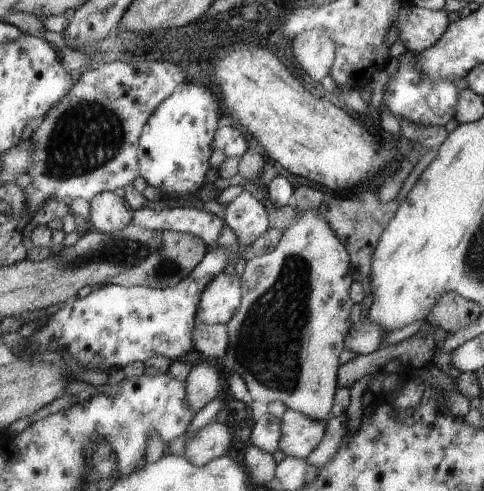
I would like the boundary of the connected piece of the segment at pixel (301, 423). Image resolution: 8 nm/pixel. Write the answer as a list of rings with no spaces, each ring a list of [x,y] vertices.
[[[287,409],[281,416],[281,432],[279,449],[286,454],[287,457],[296,457],[297,459],[305,459],[318,446],[319,442],[326,434],[326,421],[314,420],[312,417],[303,413]]]

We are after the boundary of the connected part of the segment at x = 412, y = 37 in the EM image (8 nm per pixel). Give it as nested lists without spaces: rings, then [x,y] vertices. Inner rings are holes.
[[[414,4],[401,8],[393,22],[393,26],[399,30],[399,39],[404,43],[405,50],[416,54],[436,44],[450,24],[444,9],[435,11]]]

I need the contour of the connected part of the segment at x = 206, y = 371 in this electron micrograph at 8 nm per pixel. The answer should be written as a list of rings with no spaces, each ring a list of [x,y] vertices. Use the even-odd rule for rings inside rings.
[[[203,363],[193,366],[185,380],[187,385],[187,403],[197,413],[208,404],[210,400],[218,397],[222,390],[220,372],[214,366]]]

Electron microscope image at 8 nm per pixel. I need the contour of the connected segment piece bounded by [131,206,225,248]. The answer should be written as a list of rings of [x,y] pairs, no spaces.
[[[145,206],[132,213],[131,223],[153,231],[190,233],[200,237],[210,248],[216,246],[216,239],[225,225],[221,218],[193,207],[175,207],[156,212]]]

